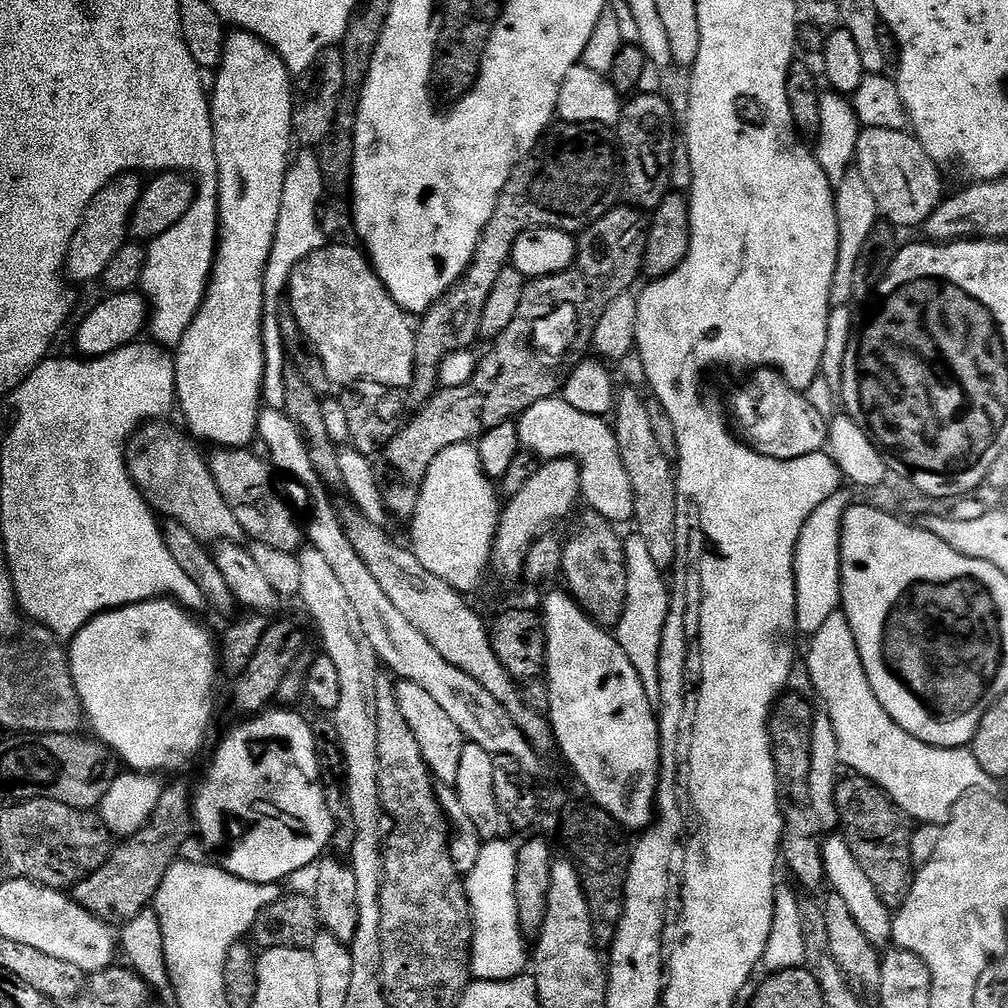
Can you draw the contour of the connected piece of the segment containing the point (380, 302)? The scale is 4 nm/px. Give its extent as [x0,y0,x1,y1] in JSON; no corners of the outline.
[286,242,416,390]

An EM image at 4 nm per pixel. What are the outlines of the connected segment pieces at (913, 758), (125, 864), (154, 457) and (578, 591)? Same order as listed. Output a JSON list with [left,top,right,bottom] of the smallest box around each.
[[806,610,994,824],[74,784,194,922],[124,422,245,546],[560,510,626,630]]

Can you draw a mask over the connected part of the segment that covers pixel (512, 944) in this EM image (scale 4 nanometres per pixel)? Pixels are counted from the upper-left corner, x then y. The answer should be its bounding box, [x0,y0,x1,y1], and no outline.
[466,838,530,980]

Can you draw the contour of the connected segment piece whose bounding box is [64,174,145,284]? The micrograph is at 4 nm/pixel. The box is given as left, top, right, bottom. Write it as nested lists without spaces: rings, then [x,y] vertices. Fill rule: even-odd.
[[[125,174],[114,178],[90,200],[65,258],[64,272],[71,283],[99,281],[106,266],[110,266],[114,254],[118,254],[118,250],[122,250],[122,246],[129,243],[132,212],[138,206],[139,196],[145,188],[145,181],[138,177],[136,174]]]

